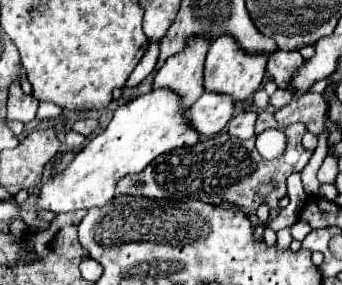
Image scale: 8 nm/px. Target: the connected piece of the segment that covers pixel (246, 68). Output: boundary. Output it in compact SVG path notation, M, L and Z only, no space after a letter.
M224 34L224 36L220 36L212 42L212 46L208 50L208 56L206 56L206 68L204 68L206 90L226 92L226 94L232 94L234 98L238 98L238 102L246 102L248 96L252 92L256 92L262 84L264 70L266 70L266 60L268 60L268 54L244 52L236 44L236 40L232 40L232 36Z

